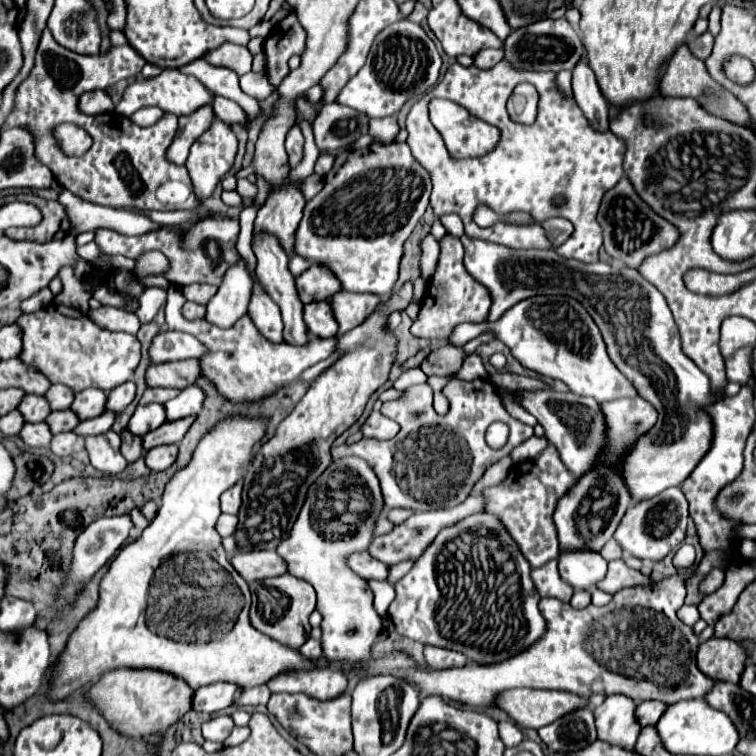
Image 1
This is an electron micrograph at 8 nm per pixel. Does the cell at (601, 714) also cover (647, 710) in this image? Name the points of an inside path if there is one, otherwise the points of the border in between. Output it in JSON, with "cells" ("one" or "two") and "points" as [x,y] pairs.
{"cells":"two","points":[[637,702],[637,707],[635,710],[635,720],[640,724],[640,727],[643,728]]}

